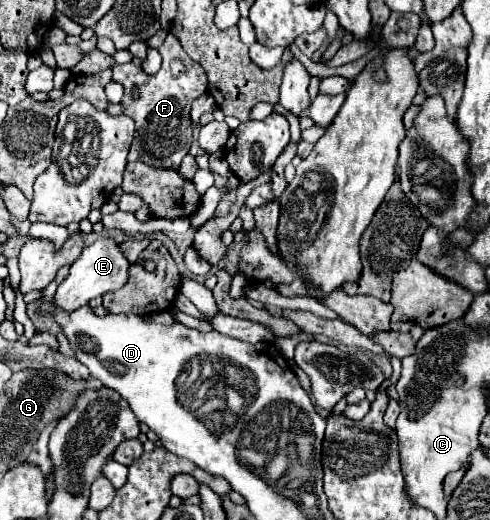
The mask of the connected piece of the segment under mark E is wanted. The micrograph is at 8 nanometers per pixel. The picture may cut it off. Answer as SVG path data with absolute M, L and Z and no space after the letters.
M101 236L97 242L83 248L81 256L71 264L69 276L59 284L55 294L57 306L63 310L77 310L79 306L85 306L91 298L119 290L129 280L129 266L131 262L125 258L121 244L115 242L113 238Z

